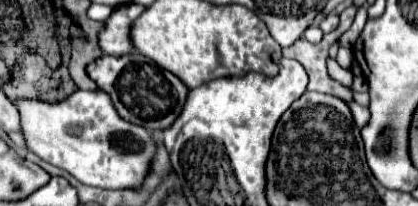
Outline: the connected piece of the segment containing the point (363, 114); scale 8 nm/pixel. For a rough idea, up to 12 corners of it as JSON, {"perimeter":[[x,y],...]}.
{"perimeter":[[348,103],[352,109],[356,125],[362,127],[368,119],[368,109],[354,103]]}

